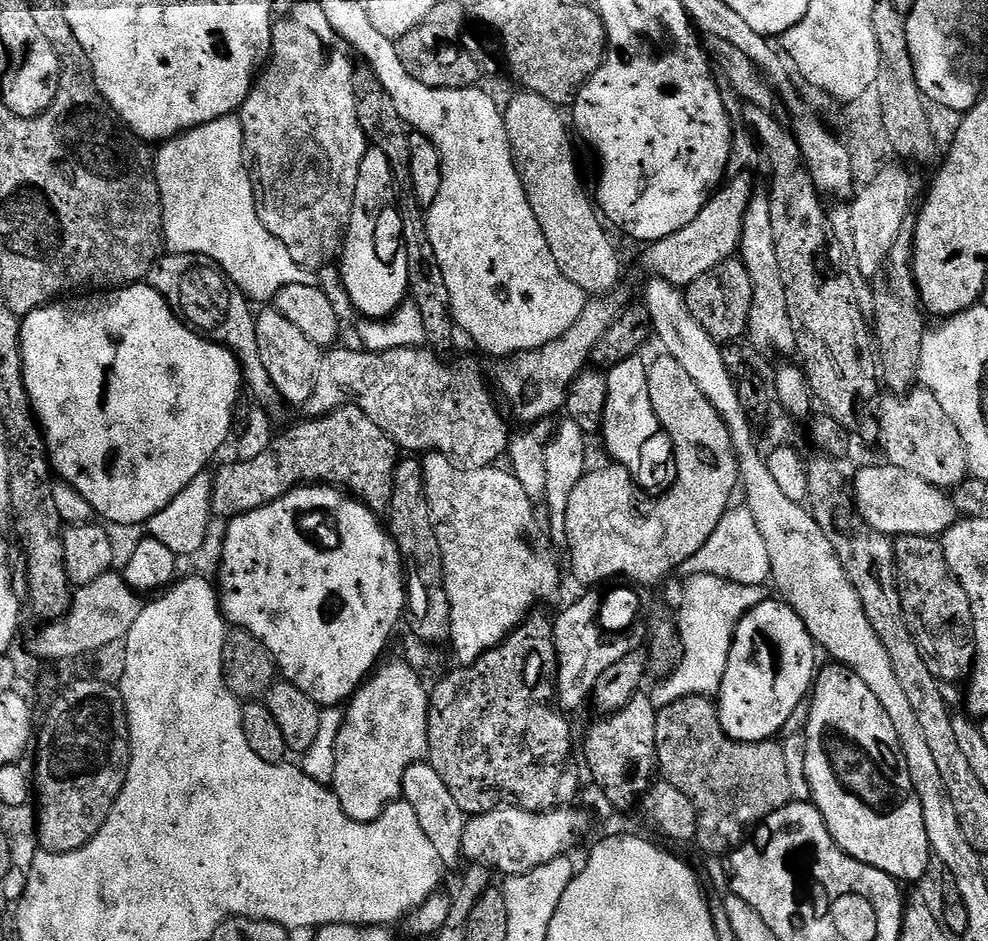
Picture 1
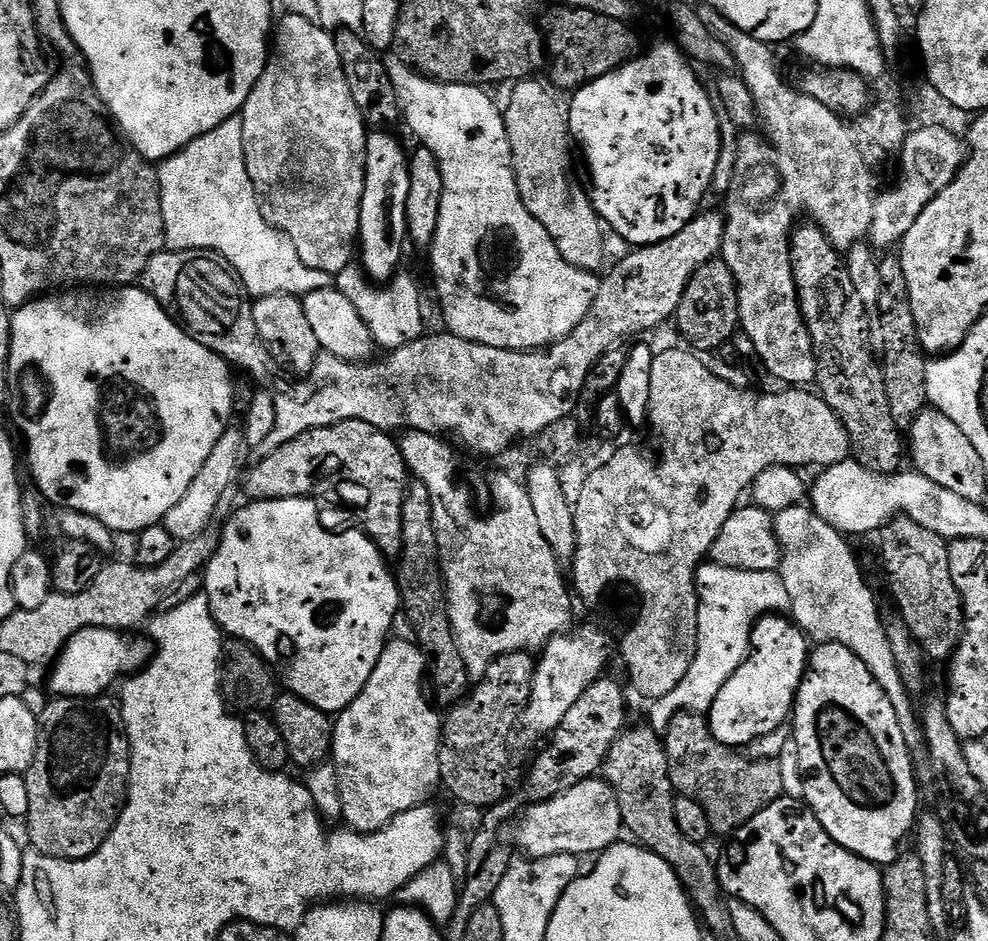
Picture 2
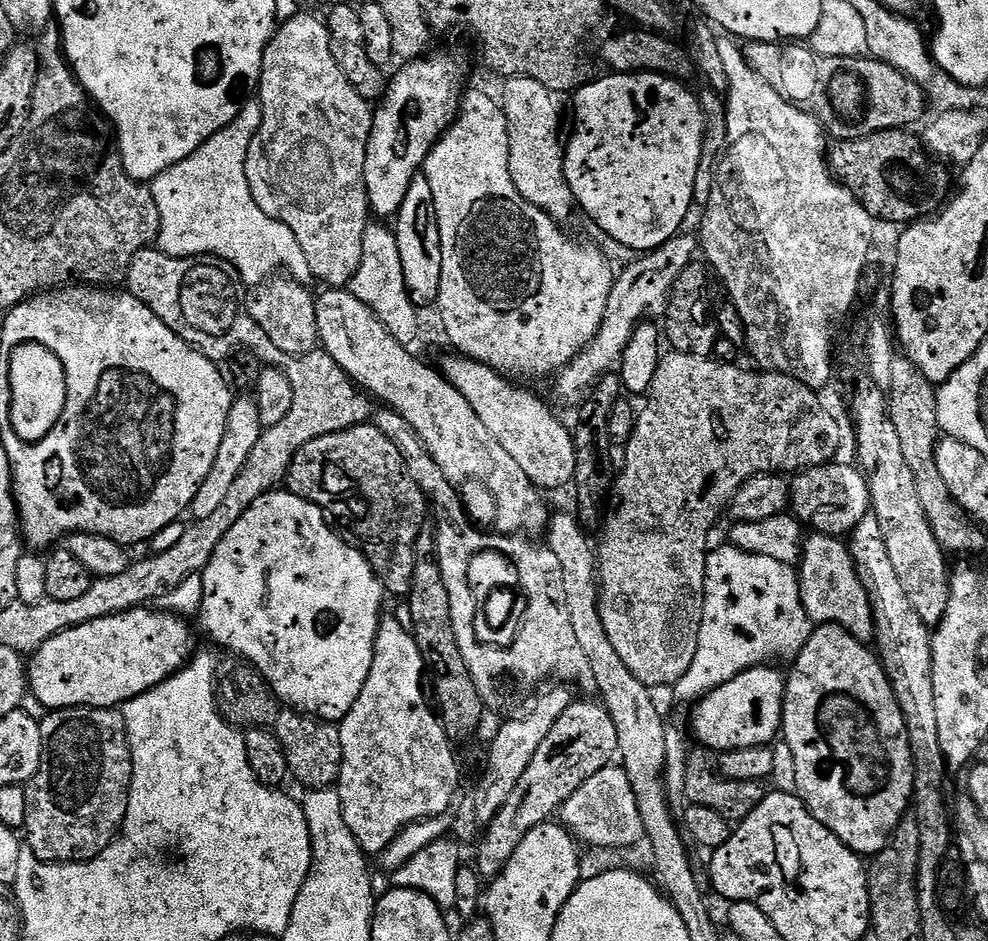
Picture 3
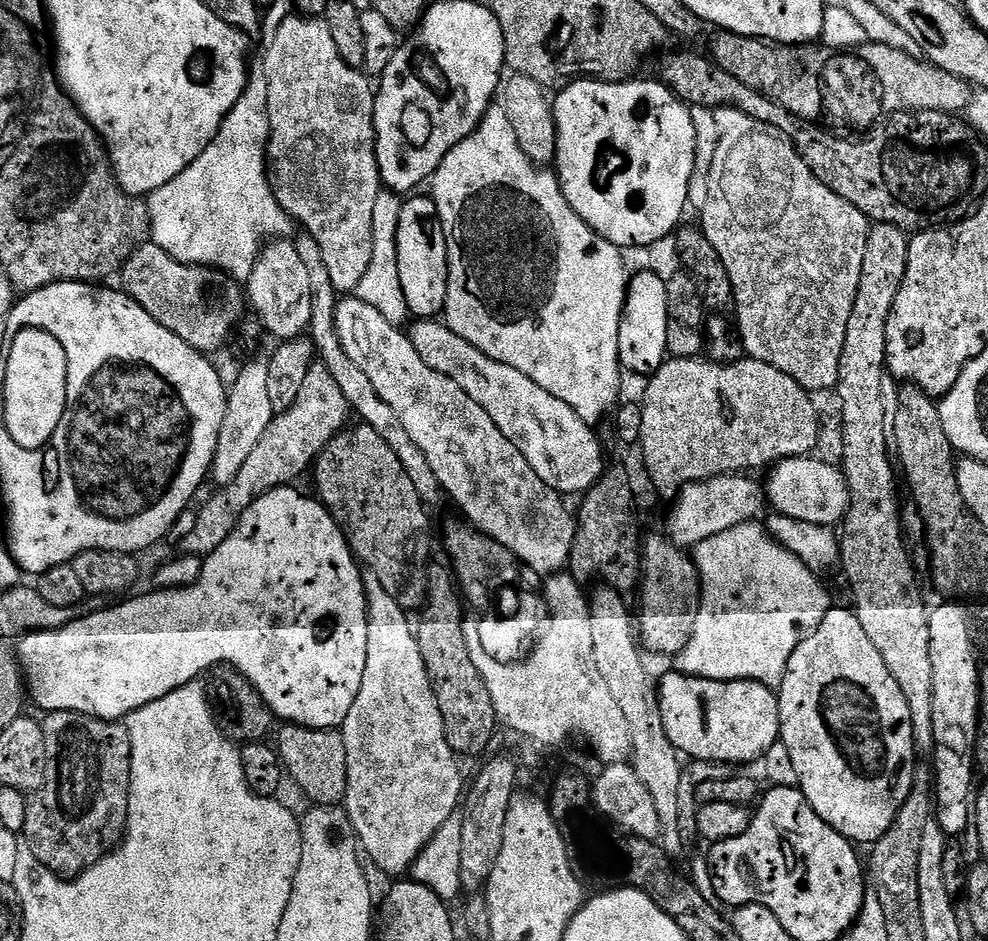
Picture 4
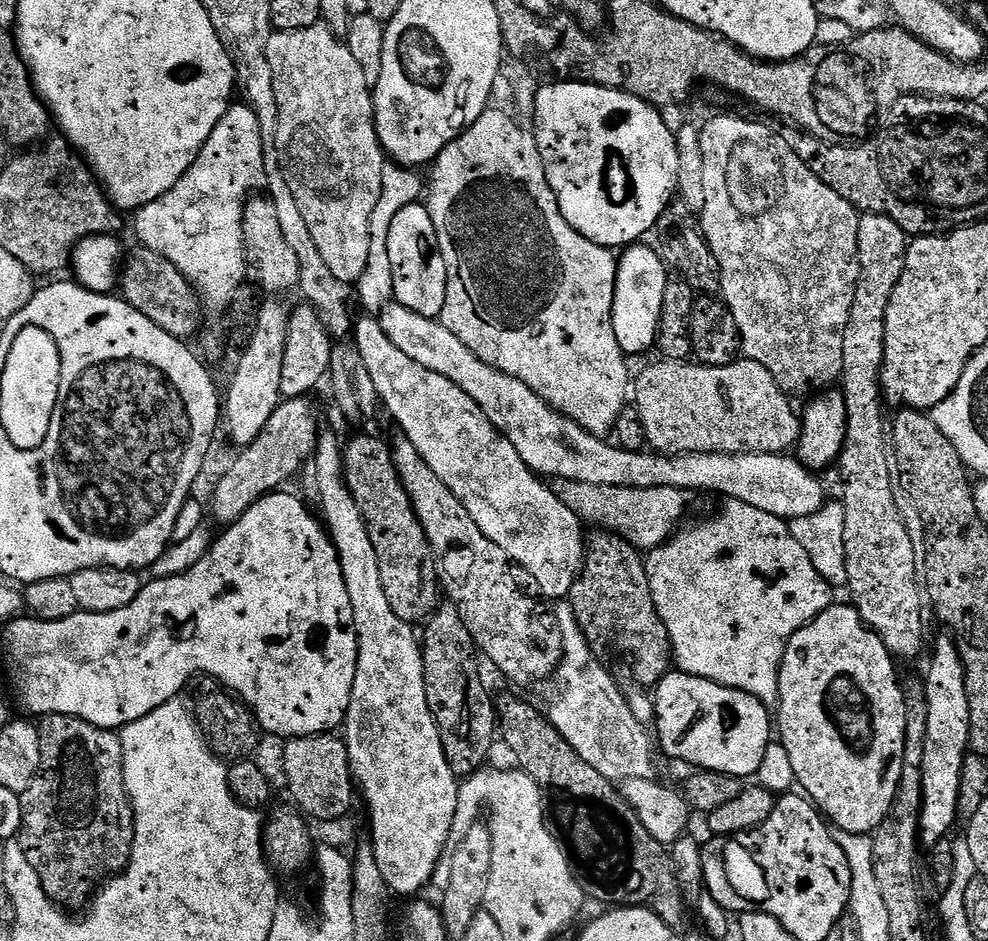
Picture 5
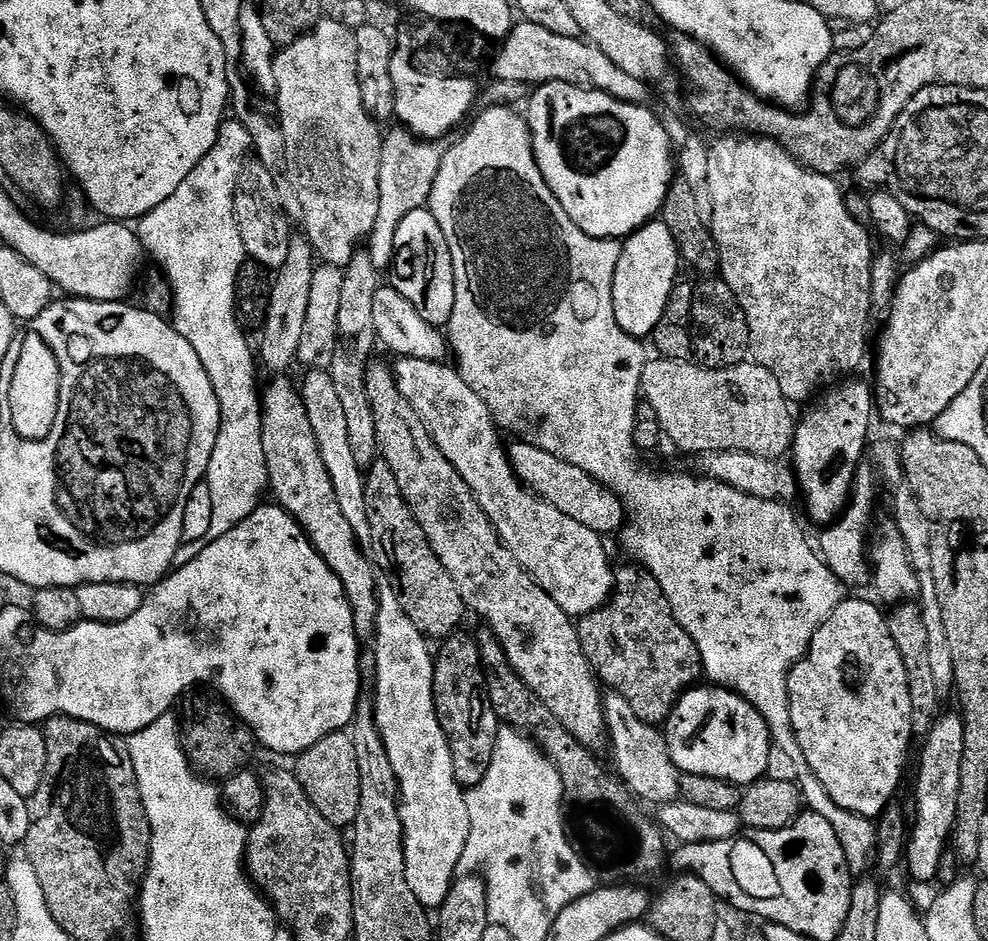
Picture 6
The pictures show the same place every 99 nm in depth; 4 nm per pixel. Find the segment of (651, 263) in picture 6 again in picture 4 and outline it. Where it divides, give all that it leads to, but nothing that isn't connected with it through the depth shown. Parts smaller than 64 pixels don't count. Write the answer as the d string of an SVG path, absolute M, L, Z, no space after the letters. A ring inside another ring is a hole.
M656 273L633 275L628 281L628 295L624 297L624 312L620 315L620 367L625 373L651 377L666 362L669 355L666 342L666 290L669 281Z

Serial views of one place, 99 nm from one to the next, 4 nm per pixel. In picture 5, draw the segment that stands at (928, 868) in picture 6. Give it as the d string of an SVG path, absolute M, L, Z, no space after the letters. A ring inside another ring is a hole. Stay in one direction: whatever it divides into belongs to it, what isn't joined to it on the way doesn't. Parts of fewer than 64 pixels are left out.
M951 635L944 636L936 644L936 653L928 664L928 680L925 692L928 695L928 730L924 747L924 806L920 809L920 839L925 845L936 844L948 828L956 824L956 815L962 808L962 789L964 786L964 765L970 756L970 728L972 726L972 707L968 697L968 670L960 655L957 641Z

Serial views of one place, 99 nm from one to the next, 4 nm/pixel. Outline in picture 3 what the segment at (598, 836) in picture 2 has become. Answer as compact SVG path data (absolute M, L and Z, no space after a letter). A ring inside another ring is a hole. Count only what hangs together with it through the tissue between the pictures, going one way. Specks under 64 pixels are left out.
M620 766L606 767L592 778L587 778L559 809L558 820L581 845L628 848L645 839L642 816L639 814L634 790L631 789L630 778Z

